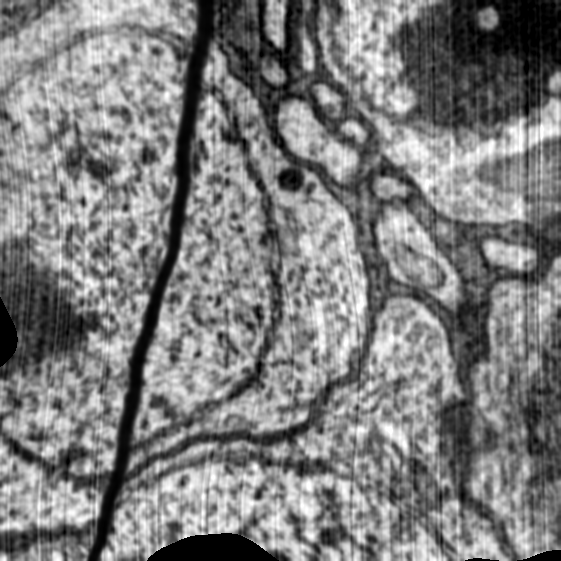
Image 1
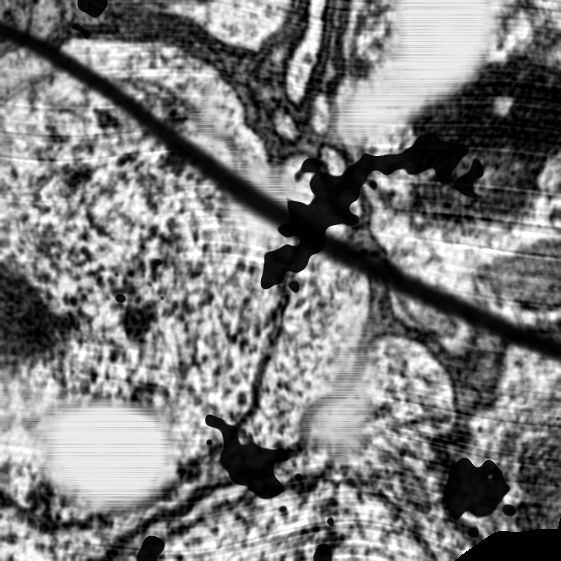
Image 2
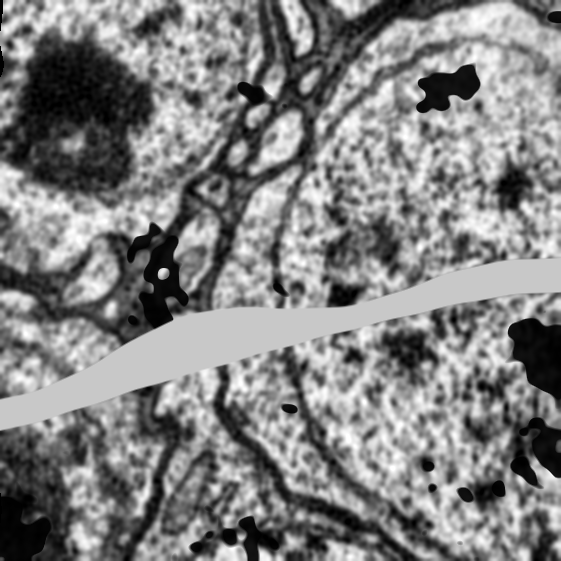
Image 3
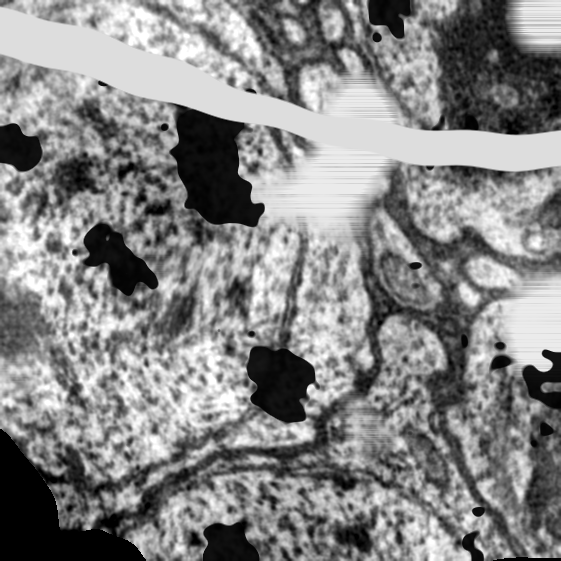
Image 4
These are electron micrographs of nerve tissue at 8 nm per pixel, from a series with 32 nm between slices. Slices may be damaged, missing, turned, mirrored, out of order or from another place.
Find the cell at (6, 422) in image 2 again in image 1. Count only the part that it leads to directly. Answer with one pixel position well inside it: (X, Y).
(119, 188)

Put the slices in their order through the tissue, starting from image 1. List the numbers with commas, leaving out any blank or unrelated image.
1, 2, 4, 3

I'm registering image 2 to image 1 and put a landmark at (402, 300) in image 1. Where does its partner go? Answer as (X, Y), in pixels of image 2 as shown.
(404, 343)

